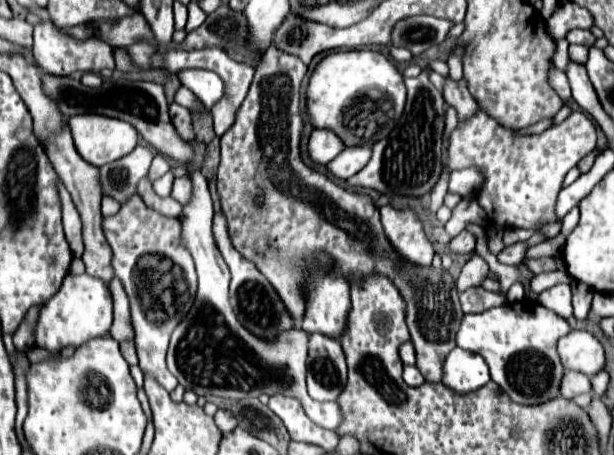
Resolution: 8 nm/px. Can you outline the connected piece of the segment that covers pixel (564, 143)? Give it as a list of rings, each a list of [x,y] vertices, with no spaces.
[[[479,110],[453,130],[449,144],[449,168],[483,168],[483,186],[477,198],[489,220],[503,228],[533,228],[557,222],[555,202],[559,190],[563,188],[563,178],[595,148],[595,142],[595,124],[585,114],[569,114],[559,126],[553,126],[537,136],[515,136],[513,130],[503,128],[487,112]]]

